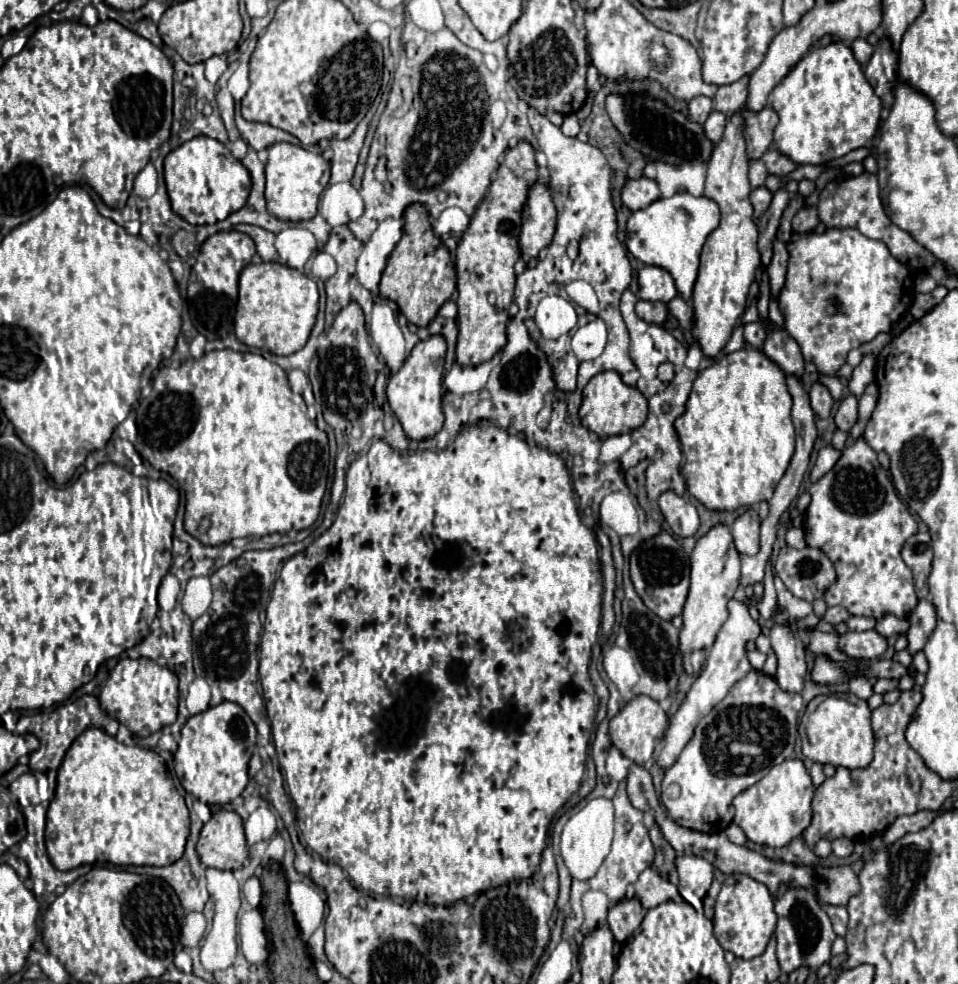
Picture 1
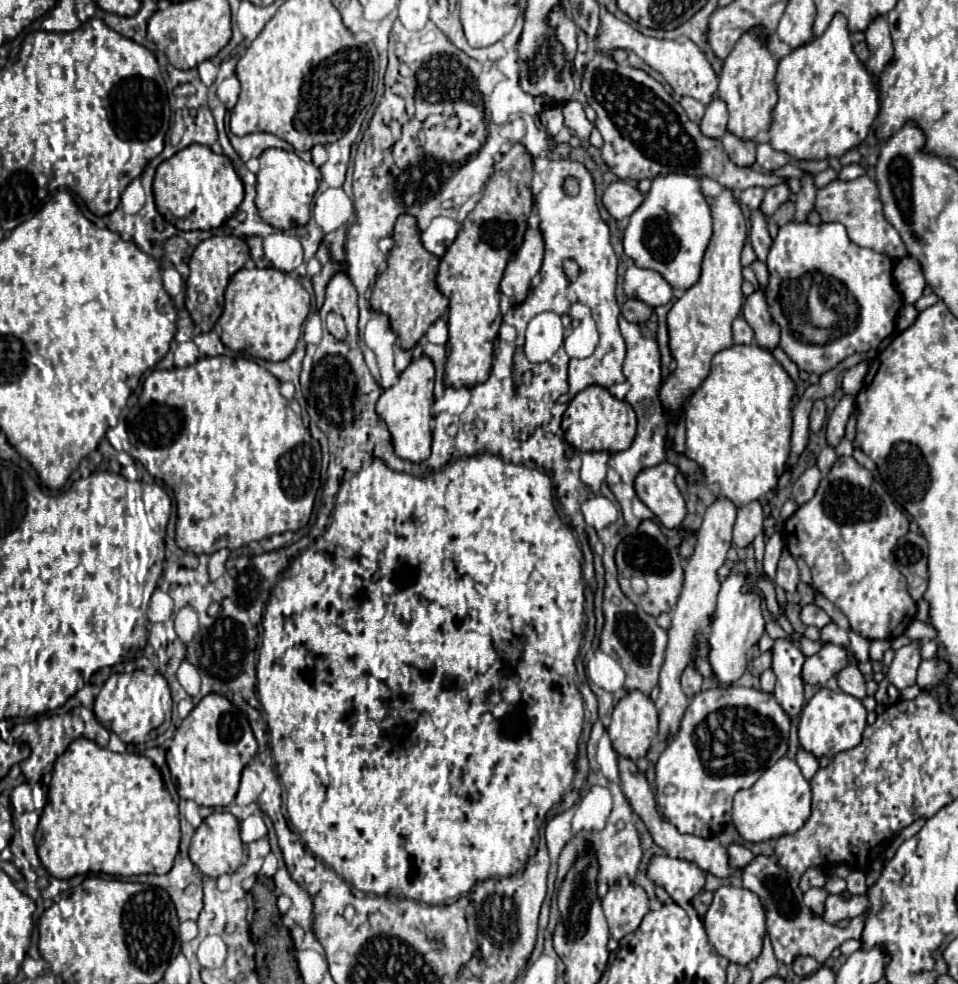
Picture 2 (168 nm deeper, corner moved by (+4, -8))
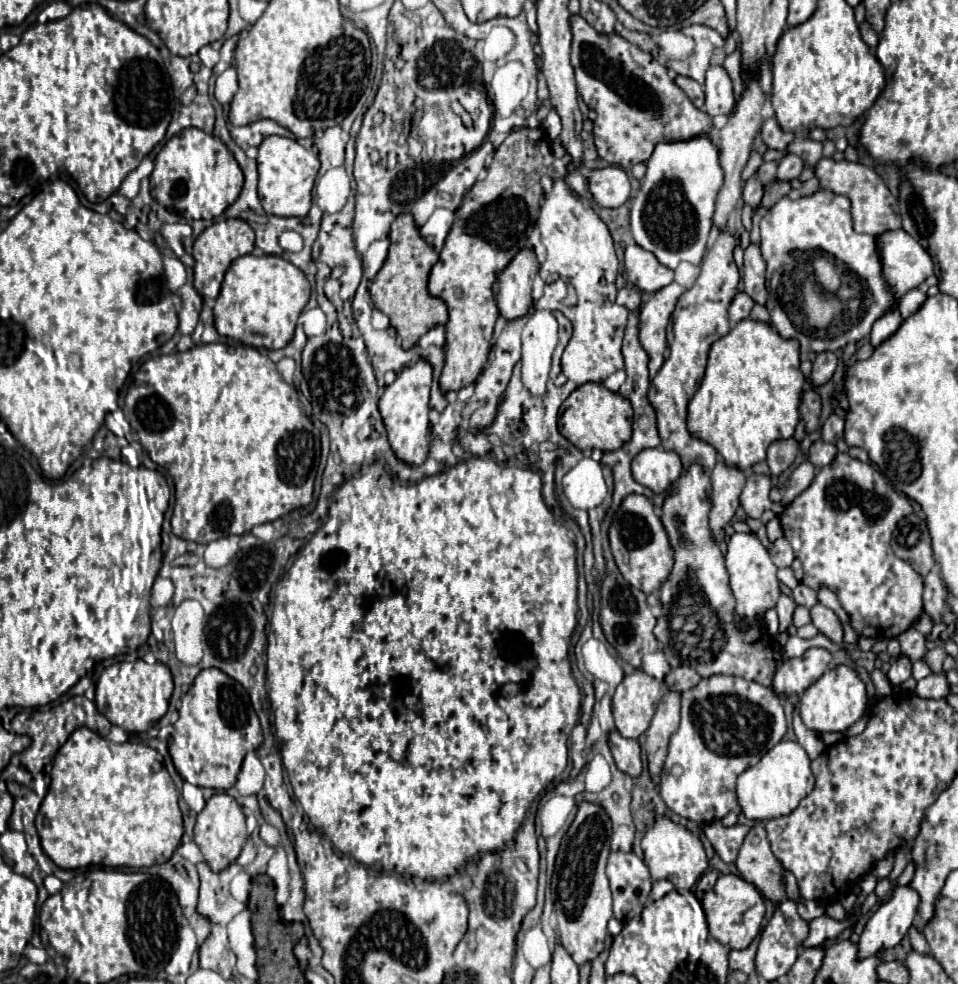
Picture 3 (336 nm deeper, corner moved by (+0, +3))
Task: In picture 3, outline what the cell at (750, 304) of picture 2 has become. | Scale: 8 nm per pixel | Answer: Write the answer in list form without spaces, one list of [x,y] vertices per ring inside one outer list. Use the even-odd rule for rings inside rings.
[[[750,245],[744,251],[744,293],[752,297],[754,303],[758,305],[766,305],[766,265],[762,259],[762,253],[756,245]]]

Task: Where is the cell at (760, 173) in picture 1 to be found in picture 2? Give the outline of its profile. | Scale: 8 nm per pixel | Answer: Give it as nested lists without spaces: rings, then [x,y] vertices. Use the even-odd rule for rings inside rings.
[[[726,130],[722,136],[722,144],[730,160],[738,166],[752,166],[756,160],[756,142],[754,140],[740,140],[738,136],[732,136],[732,132]]]

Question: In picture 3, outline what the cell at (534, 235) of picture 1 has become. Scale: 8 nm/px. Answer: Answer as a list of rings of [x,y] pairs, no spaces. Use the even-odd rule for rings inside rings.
[[[522,249],[498,275],[494,297],[500,315],[508,321],[528,313],[532,305],[532,281],[538,275],[538,261],[532,249]]]

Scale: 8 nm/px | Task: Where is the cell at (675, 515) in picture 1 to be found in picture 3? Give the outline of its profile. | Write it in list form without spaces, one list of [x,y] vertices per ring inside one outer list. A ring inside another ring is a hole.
[[[662,447],[644,449],[632,461],[632,475],[654,493],[666,493],[682,475],[680,457]]]

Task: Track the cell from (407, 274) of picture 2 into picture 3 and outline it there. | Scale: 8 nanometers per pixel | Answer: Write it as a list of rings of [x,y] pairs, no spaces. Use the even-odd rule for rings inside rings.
[[[412,213],[398,215],[390,229],[388,259],[374,277],[374,281],[370,283],[370,295],[376,309],[388,315],[390,325],[396,327],[404,349],[414,347],[418,339],[434,325],[438,323],[444,325],[448,321],[446,303],[440,297],[432,297],[428,293],[428,275],[436,261],[438,261],[438,253],[424,241],[424,237],[420,237]]]

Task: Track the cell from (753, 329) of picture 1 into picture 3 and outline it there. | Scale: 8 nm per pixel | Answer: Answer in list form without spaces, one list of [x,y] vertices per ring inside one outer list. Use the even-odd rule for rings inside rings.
[[[738,293],[728,309],[728,317],[730,317],[730,325],[734,327],[736,323],[740,323],[742,319],[748,319],[750,313],[752,313],[752,307],[754,307],[754,301],[746,295],[746,293]]]

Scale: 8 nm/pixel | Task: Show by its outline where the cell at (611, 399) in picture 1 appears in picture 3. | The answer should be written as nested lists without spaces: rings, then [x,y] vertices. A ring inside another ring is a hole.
[[[584,383],[570,393],[560,407],[560,433],[578,449],[620,449],[632,437],[632,405],[622,395],[606,389],[602,383]]]

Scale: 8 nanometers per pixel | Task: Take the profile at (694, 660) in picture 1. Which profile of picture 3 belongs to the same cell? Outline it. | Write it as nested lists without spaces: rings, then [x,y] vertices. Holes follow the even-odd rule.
[[[676,667],[666,675],[666,685],[670,685],[676,691],[688,691],[700,683],[700,675],[692,667]]]

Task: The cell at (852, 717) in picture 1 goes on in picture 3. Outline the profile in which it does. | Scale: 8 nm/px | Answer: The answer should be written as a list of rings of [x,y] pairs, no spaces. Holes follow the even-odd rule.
[[[838,665],[826,671],[814,685],[810,685],[800,697],[800,717],[804,725],[816,733],[846,733],[866,711],[866,689],[856,671],[846,665]]]

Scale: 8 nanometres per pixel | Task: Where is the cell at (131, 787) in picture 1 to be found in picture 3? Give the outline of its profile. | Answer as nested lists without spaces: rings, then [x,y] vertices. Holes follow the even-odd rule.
[[[78,727],[56,753],[50,777],[50,789],[36,817],[36,829],[44,853],[58,867],[150,867],[168,861],[180,845],[184,828],[178,791],[156,749],[130,741],[112,743],[88,727]]]

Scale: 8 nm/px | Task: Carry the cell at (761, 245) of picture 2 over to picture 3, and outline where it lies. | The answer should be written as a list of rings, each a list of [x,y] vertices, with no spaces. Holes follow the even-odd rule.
[[[752,175],[748,181],[746,181],[746,187],[744,187],[744,203],[752,207],[752,211],[758,211],[760,209],[760,203],[762,203],[762,195],[764,195],[764,189],[762,185],[756,181],[756,175]]]

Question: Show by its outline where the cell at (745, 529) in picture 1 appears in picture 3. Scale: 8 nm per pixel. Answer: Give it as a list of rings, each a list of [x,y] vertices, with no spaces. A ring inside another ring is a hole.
[[[750,473],[746,479],[746,485],[744,485],[744,491],[740,495],[740,505],[748,517],[752,517],[752,519],[762,517],[764,509],[768,505],[772,505],[768,493],[770,493],[770,477]]]

